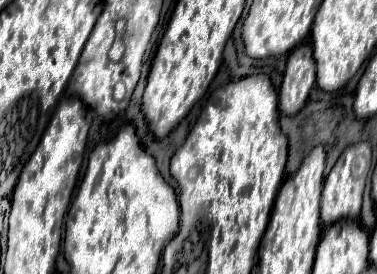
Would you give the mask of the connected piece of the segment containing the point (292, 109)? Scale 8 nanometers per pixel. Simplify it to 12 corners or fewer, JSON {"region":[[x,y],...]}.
{"region":[[312,48],[290,52],[280,112],[296,116],[316,82]]}

